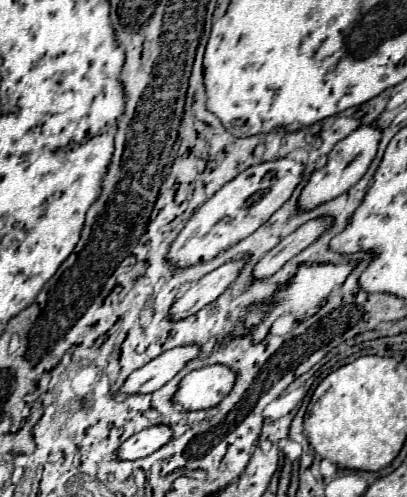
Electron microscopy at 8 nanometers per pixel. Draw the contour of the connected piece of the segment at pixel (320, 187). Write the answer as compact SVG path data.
M368 124L368 126L360 126L356 128L356 132L348 134L344 140L340 140L332 152L328 154L328 162L324 168L316 170L310 178L310 182L306 184L306 188L302 190L300 194L300 206L304 208L314 208L322 202L328 202L340 194L344 194L350 186L354 186L362 176L364 172L368 170L368 166L372 164L374 156L376 156L376 150L378 150L378 142L382 138L382 130L374 124Z

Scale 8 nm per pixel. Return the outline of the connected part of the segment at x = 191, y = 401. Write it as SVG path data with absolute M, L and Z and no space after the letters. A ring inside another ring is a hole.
M224 364L194 370L180 382L174 404L182 406L184 410L212 408L234 388L234 382L236 372Z

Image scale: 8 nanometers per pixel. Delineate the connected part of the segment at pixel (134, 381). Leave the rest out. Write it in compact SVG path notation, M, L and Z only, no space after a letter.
M186 344L186 346L172 348L168 352L162 352L158 358L154 358L140 370L132 372L120 392L122 394L154 392L154 390L162 388L168 380L172 380L176 376L176 372L180 372L190 360L200 358L200 354L202 354L200 344Z

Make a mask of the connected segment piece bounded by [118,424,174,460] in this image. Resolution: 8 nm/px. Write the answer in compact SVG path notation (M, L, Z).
M156 424L156 426L150 426L146 430L134 434L132 438L128 438L120 446L118 454L122 460L138 460L138 458L150 456L152 452L156 452L170 440L174 440L174 430L166 424Z

